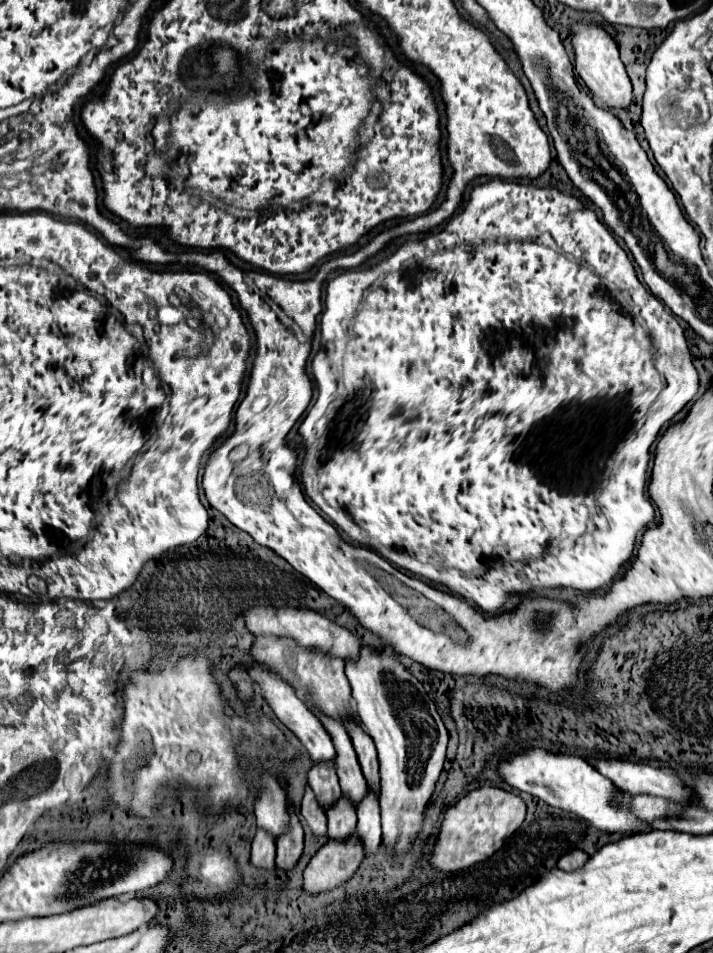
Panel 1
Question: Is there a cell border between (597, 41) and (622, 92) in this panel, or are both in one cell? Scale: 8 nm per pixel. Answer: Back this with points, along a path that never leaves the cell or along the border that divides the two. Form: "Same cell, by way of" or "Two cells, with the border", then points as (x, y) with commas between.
Same cell, by way of (603, 79), (620, 92)

